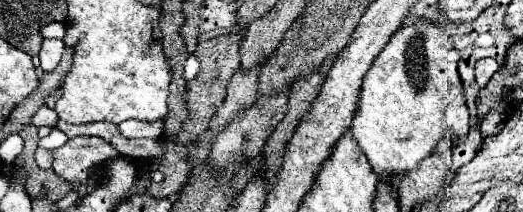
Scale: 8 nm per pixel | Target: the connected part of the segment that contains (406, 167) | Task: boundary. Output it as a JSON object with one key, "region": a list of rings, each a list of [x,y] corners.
{"region":[[[416,21],[408,27],[400,27],[384,51],[374,59],[370,71],[364,77],[358,111],[350,123],[350,133],[368,157],[378,181],[390,183],[394,177],[408,175],[414,167],[418,167],[418,163],[422,163],[422,159],[426,159],[426,155],[434,153],[434,147],[448,133],[454,133],[458,139],[466,137],[470,129],[470,115],[458,75],[458,59],[460,55],[454,49],[448,31],[430,21]]]}

